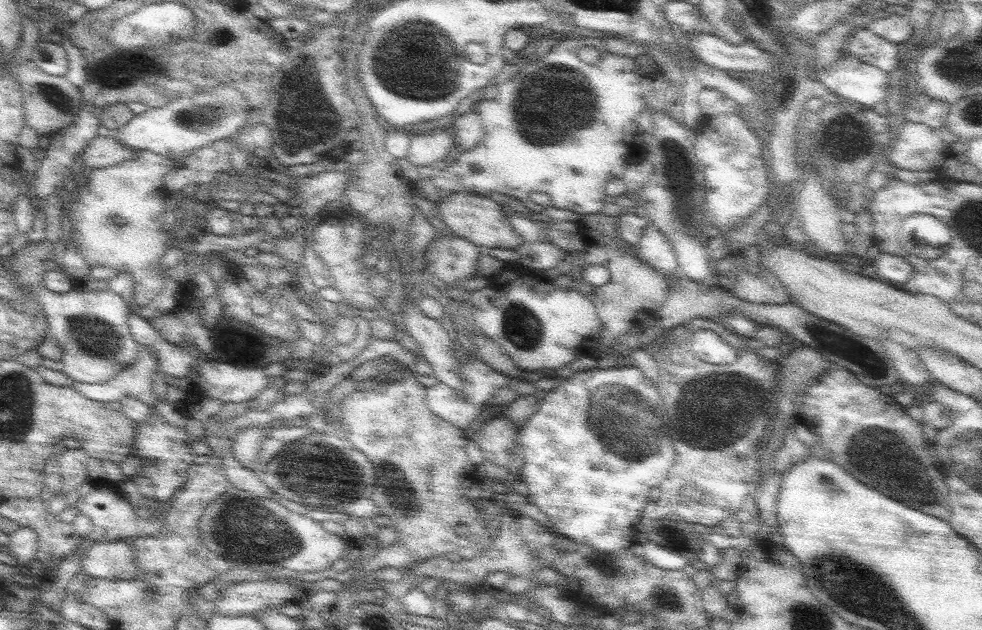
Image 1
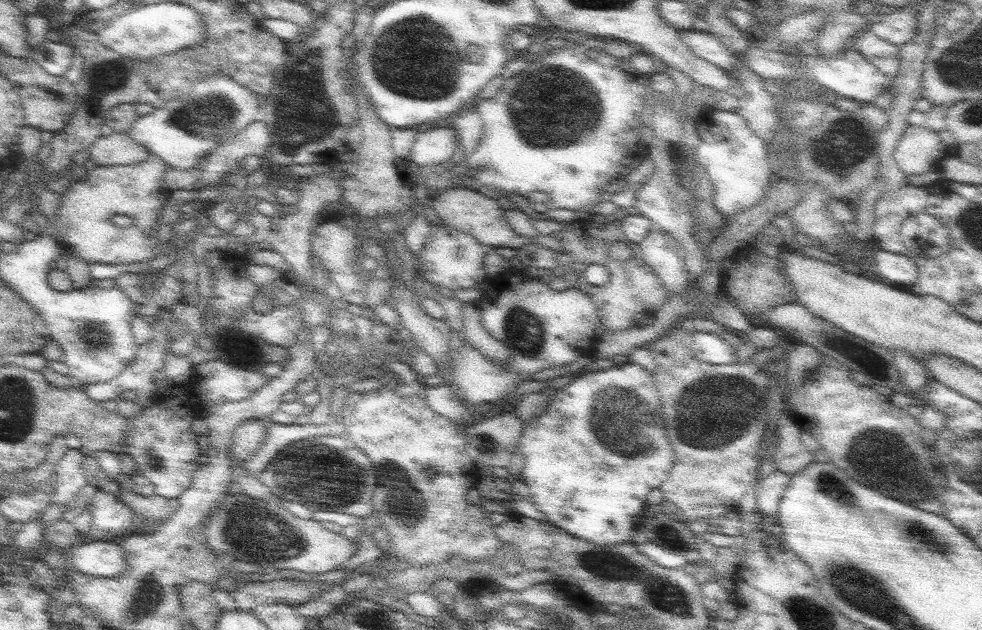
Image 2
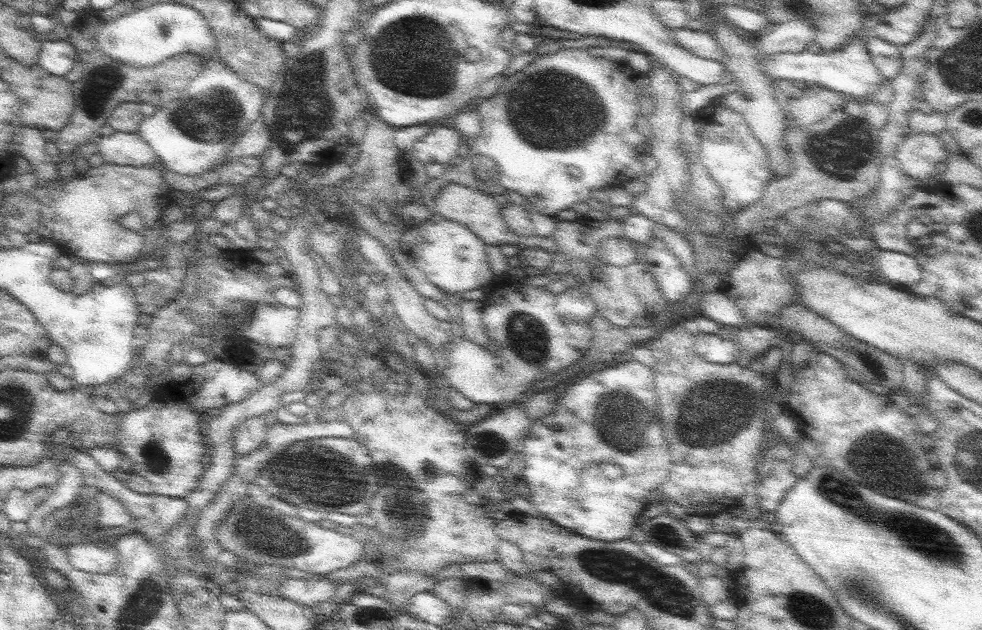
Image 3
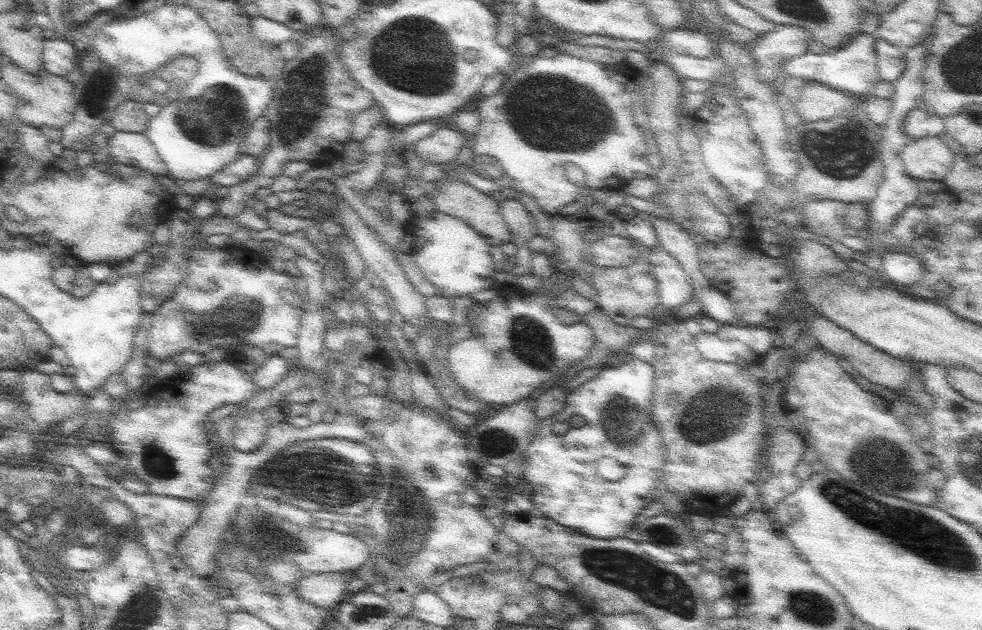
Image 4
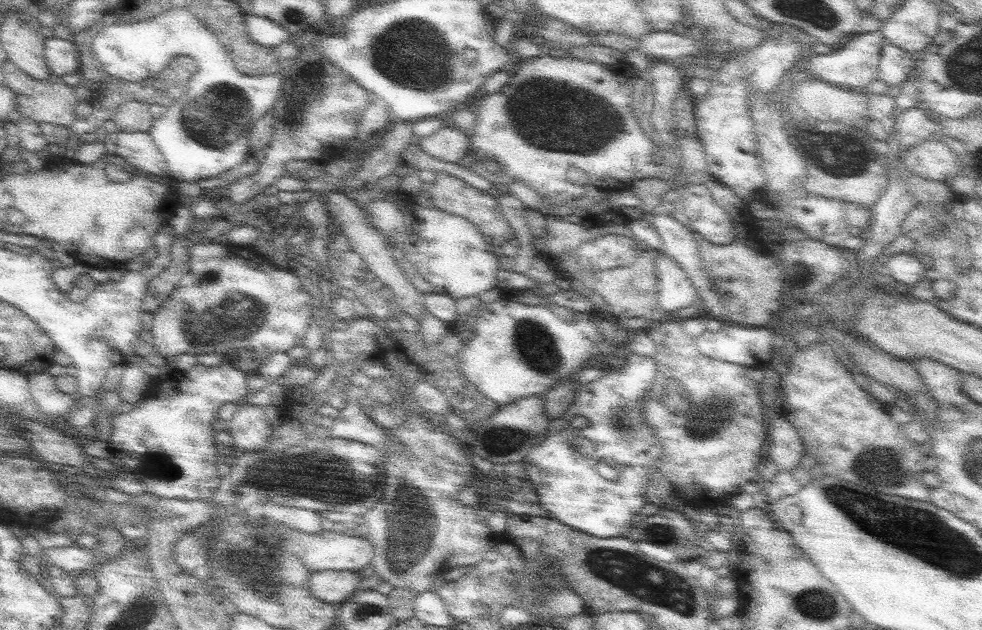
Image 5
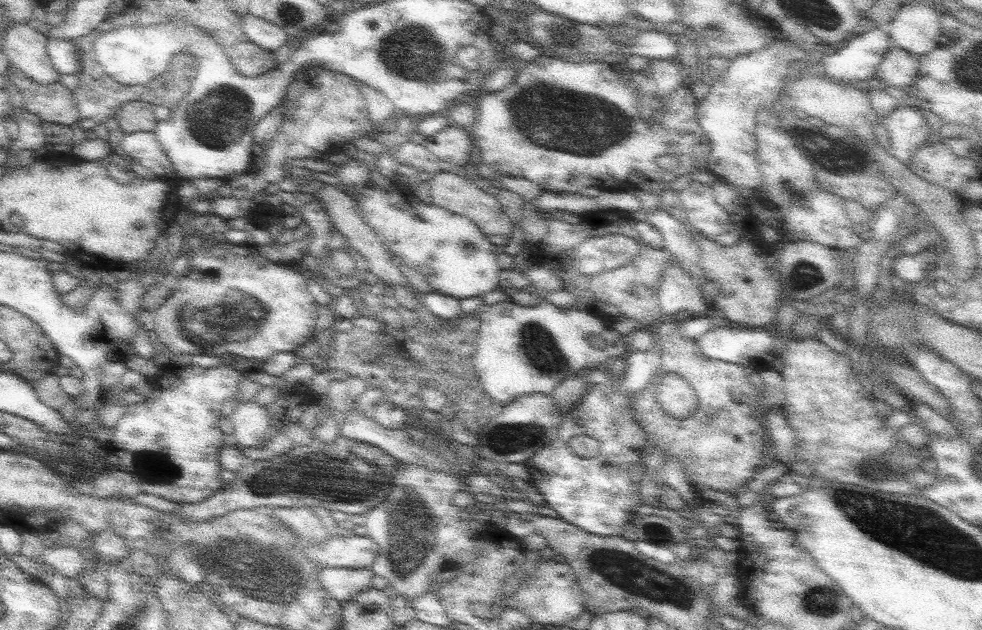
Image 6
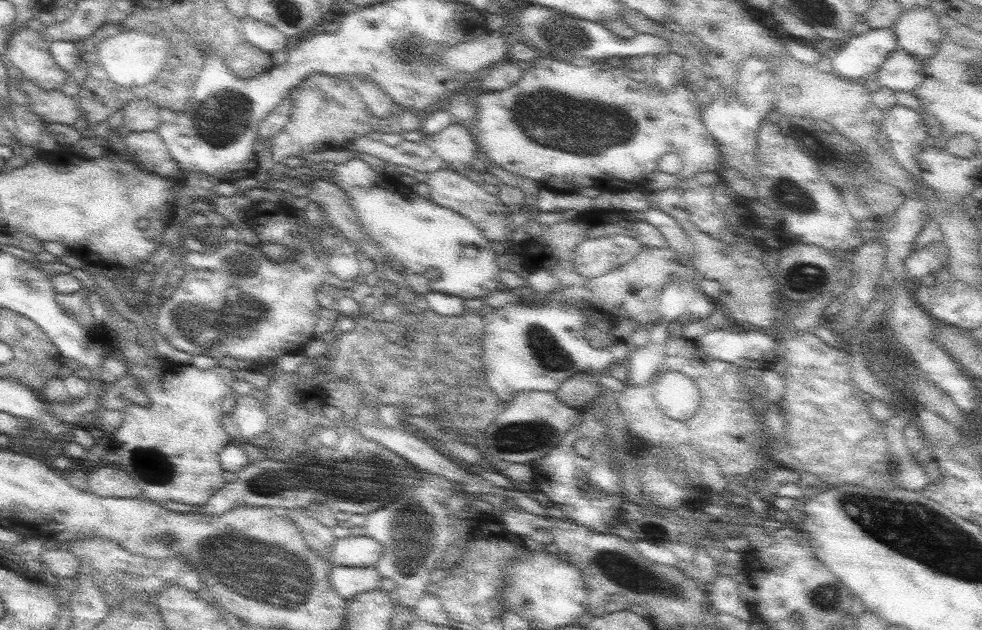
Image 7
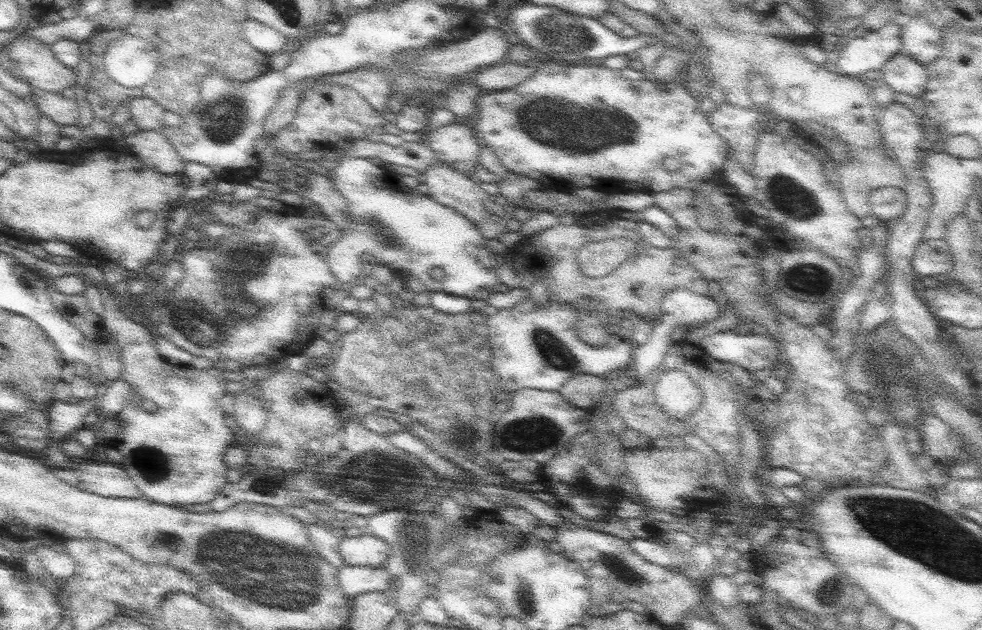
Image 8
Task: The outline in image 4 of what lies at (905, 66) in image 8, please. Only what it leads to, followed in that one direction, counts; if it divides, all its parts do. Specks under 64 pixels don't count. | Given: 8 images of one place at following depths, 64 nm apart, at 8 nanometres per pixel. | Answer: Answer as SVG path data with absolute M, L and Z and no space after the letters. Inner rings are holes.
M875 38L873 50L875 50L881 82L895 84L905 70L905 52L883 38Z

